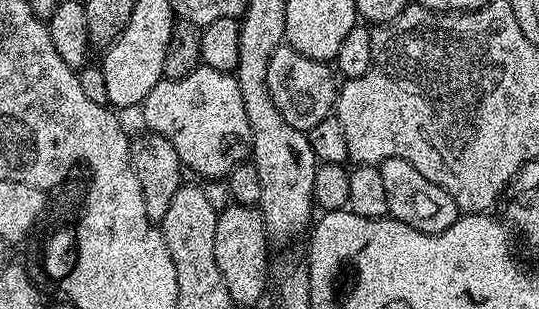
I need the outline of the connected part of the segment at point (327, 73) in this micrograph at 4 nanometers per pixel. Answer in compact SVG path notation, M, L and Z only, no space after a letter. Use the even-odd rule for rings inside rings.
M287 43L280 44L278 50L270 54L266 86L270 90L270 98L274 98L274 106L282 110L282 118L286 118L286 122L290 122L290 126L299 132L306 134L318 126L322 118L333 115L338 95L338 76L333 65L323 60L306 58L306 54L298 54L298 50L289 48Z

